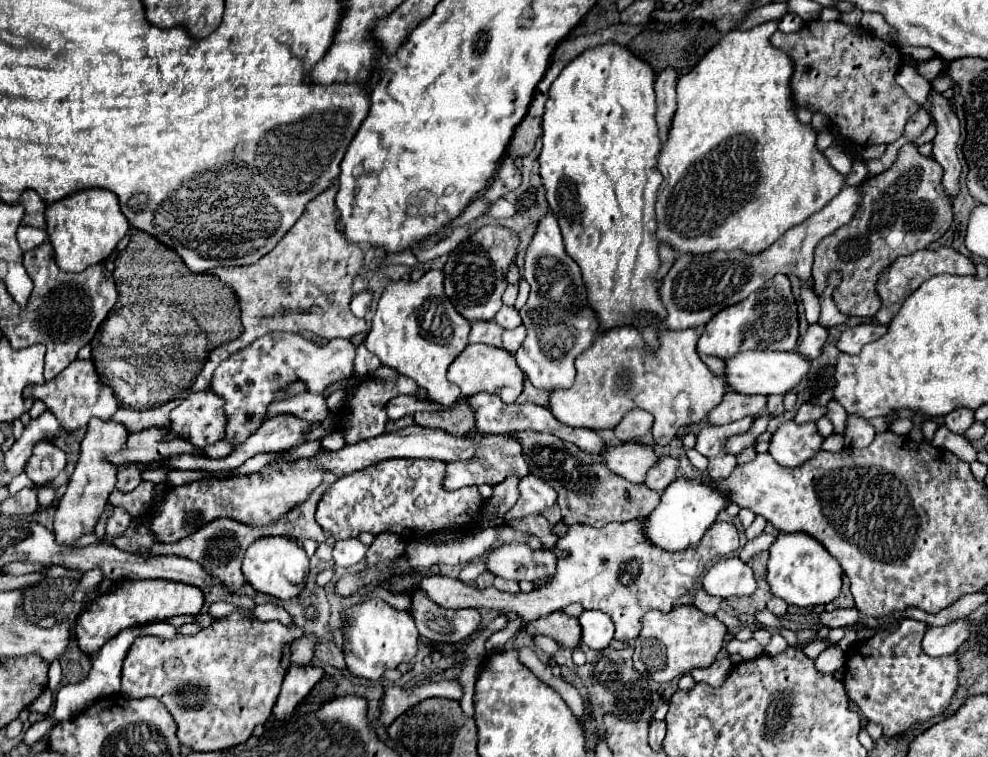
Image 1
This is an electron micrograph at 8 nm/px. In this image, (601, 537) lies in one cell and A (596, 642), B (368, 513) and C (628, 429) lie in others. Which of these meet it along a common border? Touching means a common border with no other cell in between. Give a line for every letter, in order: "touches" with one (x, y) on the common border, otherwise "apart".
A: touches (605, 614)
B: touches (394, 533)
C: apart

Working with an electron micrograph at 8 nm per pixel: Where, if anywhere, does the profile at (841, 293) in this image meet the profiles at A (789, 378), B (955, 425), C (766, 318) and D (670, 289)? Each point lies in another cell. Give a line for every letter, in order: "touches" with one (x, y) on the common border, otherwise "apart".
A: apart
B: apart
C: apart
D: touches (835, 231)

